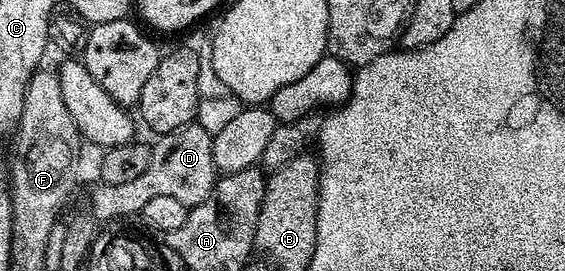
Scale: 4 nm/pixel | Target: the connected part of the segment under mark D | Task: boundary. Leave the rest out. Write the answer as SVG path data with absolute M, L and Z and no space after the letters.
M196 122L169 130L158 137L159 141L151 144L149 167L145 174L133 178L133 182L120 184L96 183L91 192L90 211L96 220L106 222L118 216L131 216L142 213L145 202L153 198L177 198L177 202L194 206L205 202L213 190L217 179L217 169L213 162L213 136Z

